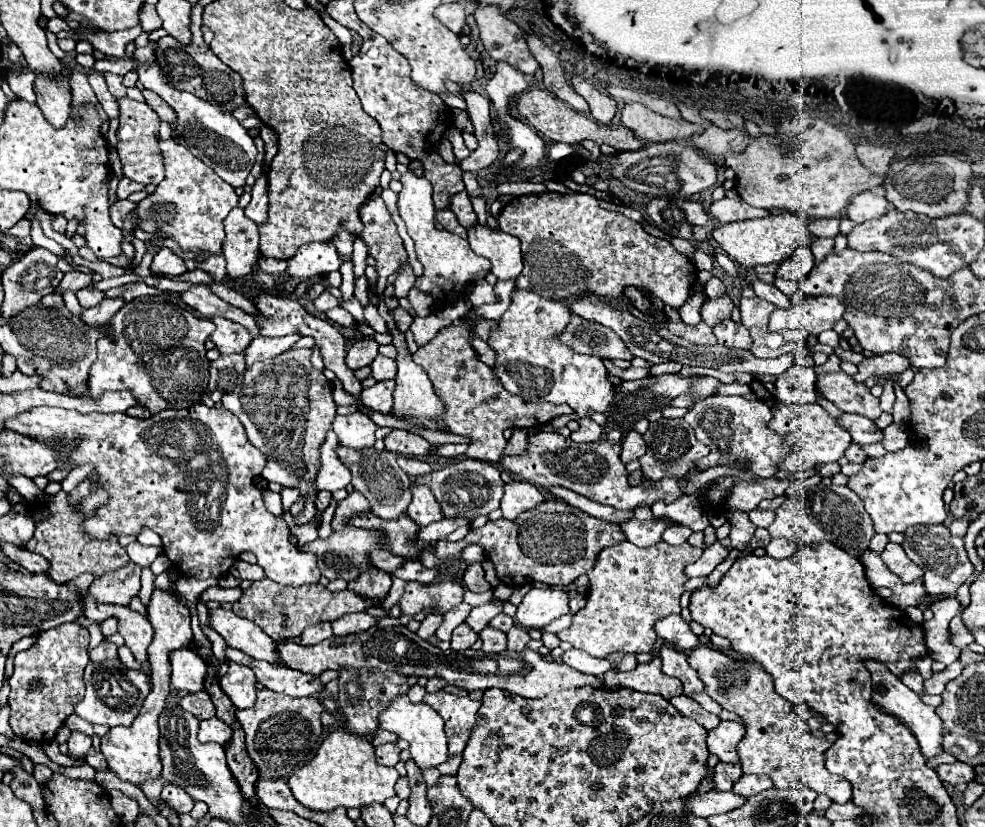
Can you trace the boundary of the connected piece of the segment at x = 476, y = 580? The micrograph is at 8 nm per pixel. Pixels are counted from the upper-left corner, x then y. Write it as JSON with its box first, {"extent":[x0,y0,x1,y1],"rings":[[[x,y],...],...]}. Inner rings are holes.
{"extent":[464,562,490,594],"rings":[[[474,562],[474,564],[470,564],[466,568],[464,582],[466,582],[468,590],[472,590],[476,594],[482,594],[482,592],[488,592],[490,590],[490,584],[486,584],[486,580],[482,576],[482,564],[480,562]]]}

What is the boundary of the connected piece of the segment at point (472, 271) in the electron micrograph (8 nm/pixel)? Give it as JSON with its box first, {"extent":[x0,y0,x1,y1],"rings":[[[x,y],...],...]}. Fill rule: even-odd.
{"extent":[398,172,490,298],"rings":[[[406,172],[400,176],[402,192],[398,194],[398,212],[404,220],[410,238],[414,240],[416,256],[424,266],[422,278],[416,280],[416,286],[422,292],[430,292],[438,298],[450,298],[458,294],[466,294],[468,288],[474,284],[476,274],[480,270],[490,270],[490,260],[474,254],[466,240],[462,240],[456,234],[450,234],[448,230],[438,230],[434,224],[434,204],[432,204],[432,188],[426,178],[414,176],[414,172]]]}

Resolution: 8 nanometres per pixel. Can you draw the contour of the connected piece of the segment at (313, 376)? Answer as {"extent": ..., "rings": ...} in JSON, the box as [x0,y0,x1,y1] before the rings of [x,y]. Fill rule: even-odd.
{"extent":[222,350,336,524],"rings":[[[290,350],[274,360],[252,364],[244,372],[244,380],[232,392],[222,396],[222,406],[242,422],[248,440],[268,458],[262,476],[268,482],[282,486],[298,486],[306,498],[306,506],[294,518],[296,524],[308,524],[316,516],[316,476],[320,470],[320,444],[332,428],[336,416],[336,402],[332,400],[330,380],[312,366],[312,350]]]}

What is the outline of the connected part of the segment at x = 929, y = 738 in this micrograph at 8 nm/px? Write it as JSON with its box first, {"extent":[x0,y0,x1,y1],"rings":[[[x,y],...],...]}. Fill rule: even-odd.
{"extent":[866,660,942,758],"rings":[[[866,660],[866,668],[872,676],[872,684],[874,684],[874,692],[872,692],[872,704],[876,708],[880,708],[882,712],[898,718],[904,726],[910,728],[910,732],[916,736],[918,740],[918,746],[920,746],[920,752],[926,756],[926,758],[932,758],[942,750],[942,720],[938,720],[936,712],[932,706],[926,706],[920,696],[916,692],[912,692],[908,686],[904,686],[900,682],[898,676],[894,676],[886,666],[882,666],[880,662],[876,660]]]}

